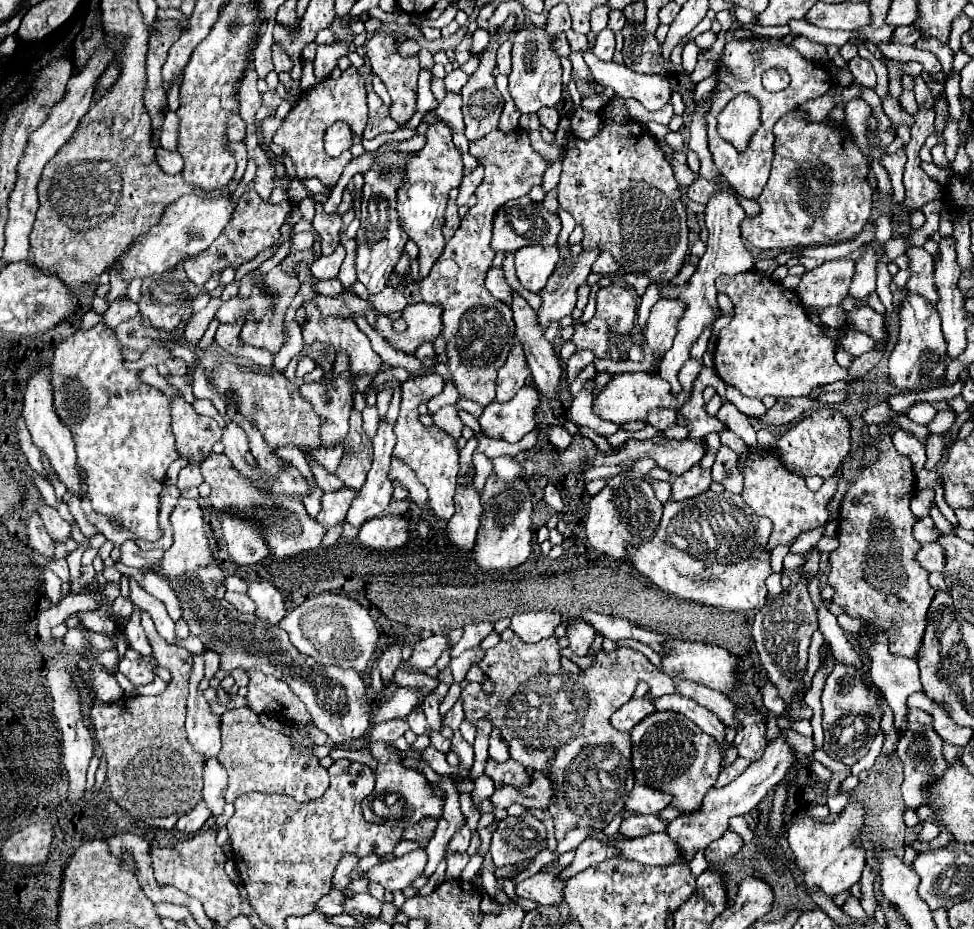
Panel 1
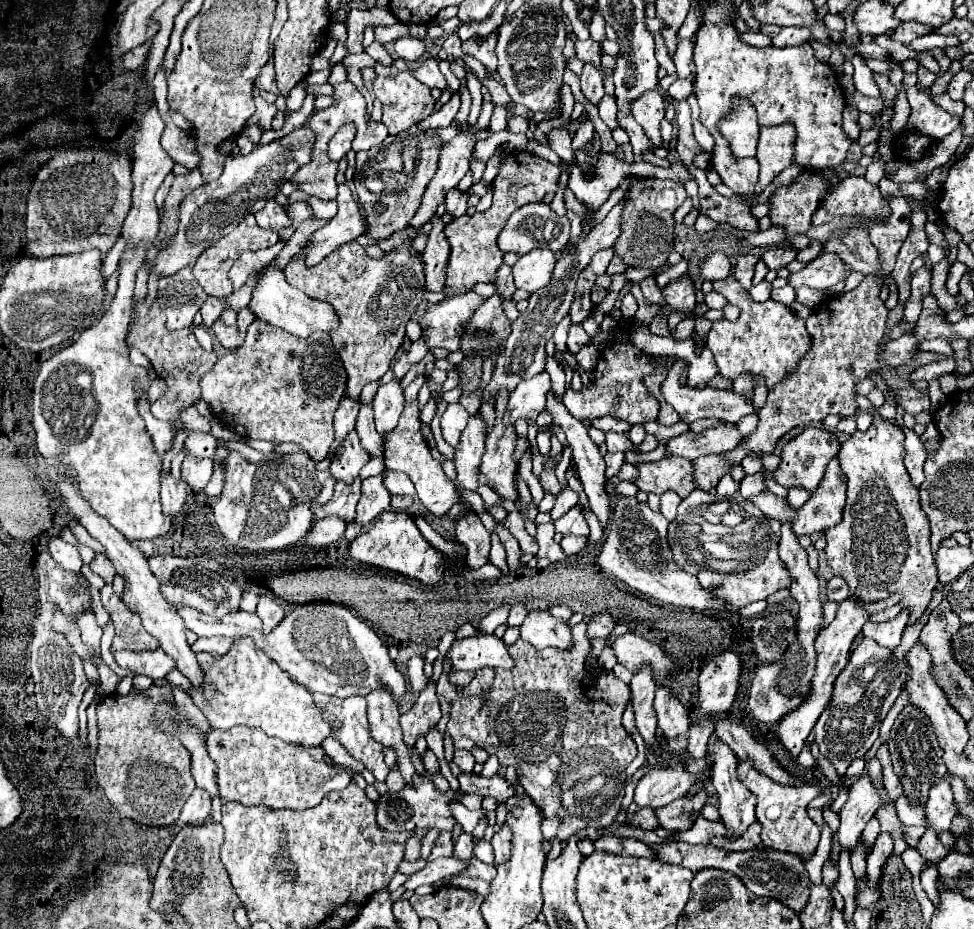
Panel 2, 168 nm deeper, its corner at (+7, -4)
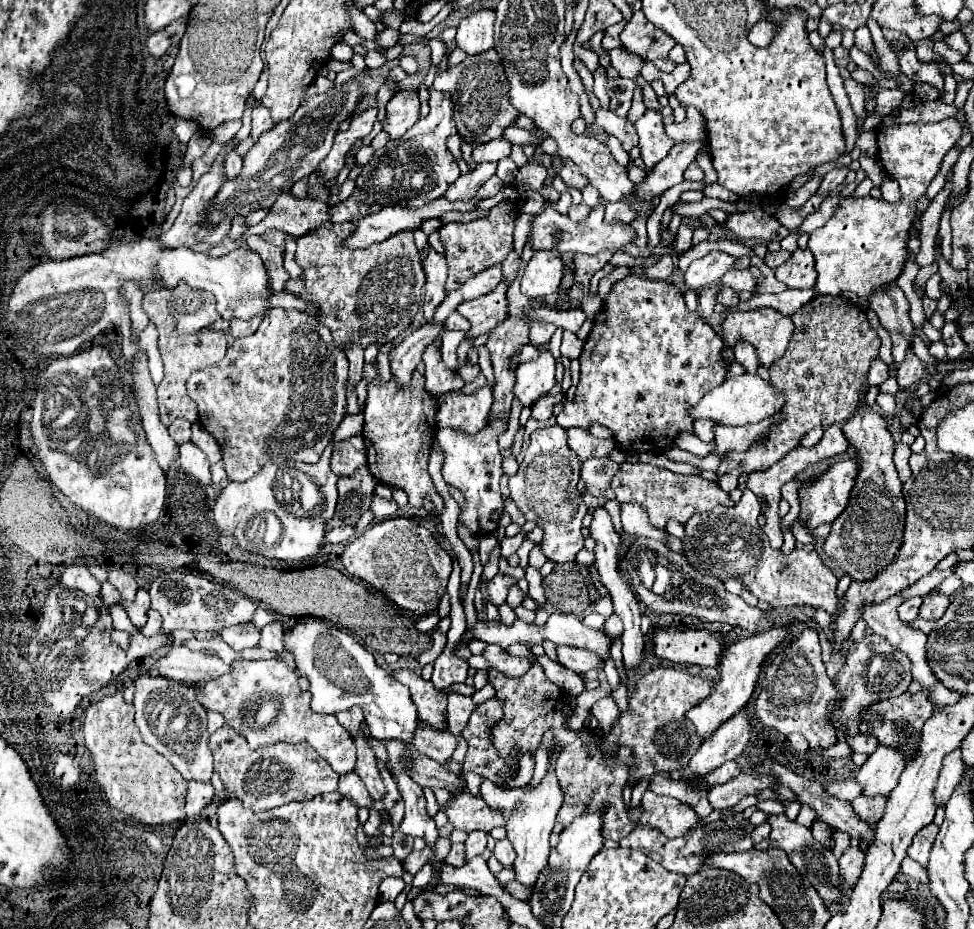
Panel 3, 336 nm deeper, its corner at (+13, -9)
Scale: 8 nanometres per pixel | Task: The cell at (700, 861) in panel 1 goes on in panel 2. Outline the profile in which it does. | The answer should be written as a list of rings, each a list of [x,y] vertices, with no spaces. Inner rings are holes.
[[[699,817],[688,831],[679,832],[674,836],[674,840],[678,841],[678,836],[684,836],[684,841],[690,844],[710,844],[711,838],[717,835],[727,836],[727,829],[722,823],[709,821],[703,817]]]

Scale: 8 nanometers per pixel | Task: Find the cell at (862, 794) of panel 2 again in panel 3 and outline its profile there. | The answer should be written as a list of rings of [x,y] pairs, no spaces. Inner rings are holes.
[[[880,744],[878,750],[862,764],[856,776],[856,784],[862,786],[862,796],[866,798],[886,796],[898,784],[902,770],[904,770],[902,752]]]

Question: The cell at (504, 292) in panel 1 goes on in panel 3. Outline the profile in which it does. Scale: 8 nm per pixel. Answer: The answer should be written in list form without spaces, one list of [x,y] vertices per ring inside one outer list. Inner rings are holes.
[[[510,252],[508,258],[502,262],[502,276],[504,276],[502,282],[512,284],[514,278],[516,278],[516,274],[518,274],[518,266],[520,266],[520,258],[514,252]]]

